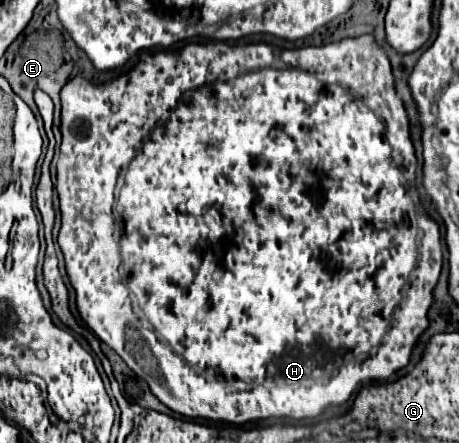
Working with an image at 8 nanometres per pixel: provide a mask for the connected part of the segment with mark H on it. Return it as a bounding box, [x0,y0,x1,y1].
[56,35,442,425]

